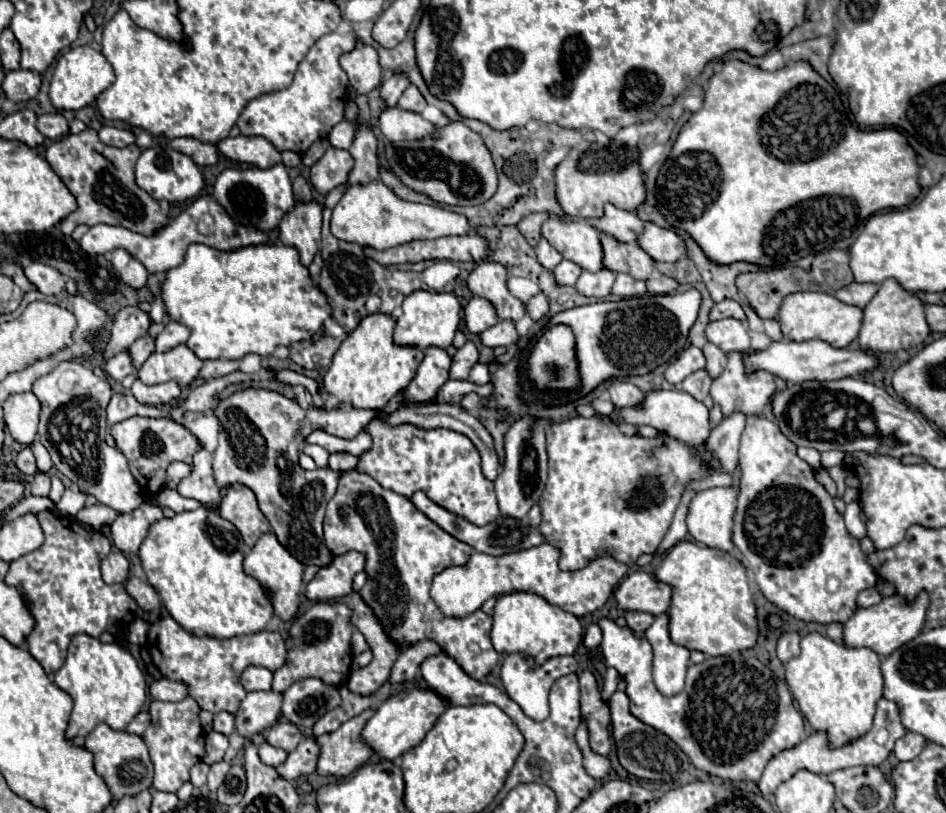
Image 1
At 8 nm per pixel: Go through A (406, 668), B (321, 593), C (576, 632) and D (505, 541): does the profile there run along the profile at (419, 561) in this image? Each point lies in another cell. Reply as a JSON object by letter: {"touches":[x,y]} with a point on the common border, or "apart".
{"A":{"touches":[423,640]},"B":{"touches":[356,551]},"C":{"touches":[490,638]},"D":{"touches":[440,526]}}

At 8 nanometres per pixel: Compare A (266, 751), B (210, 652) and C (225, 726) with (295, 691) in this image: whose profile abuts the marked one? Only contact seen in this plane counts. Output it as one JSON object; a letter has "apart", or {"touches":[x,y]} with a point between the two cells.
{"A":"apart","B":"apart","C":"apart"}

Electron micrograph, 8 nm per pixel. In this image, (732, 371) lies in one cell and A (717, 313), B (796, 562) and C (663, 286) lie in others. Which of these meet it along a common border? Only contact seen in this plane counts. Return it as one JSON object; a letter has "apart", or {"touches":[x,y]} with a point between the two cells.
{"A":"apart","B":{"touches":[754,415]},"C":"apart"}

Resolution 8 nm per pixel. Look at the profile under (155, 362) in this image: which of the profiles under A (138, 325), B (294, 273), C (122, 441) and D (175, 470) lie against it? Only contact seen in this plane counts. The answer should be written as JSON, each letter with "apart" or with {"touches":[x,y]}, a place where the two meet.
{"A":"apart","B":{"touches":[193,352]},"C":"apart","D":"apart"}

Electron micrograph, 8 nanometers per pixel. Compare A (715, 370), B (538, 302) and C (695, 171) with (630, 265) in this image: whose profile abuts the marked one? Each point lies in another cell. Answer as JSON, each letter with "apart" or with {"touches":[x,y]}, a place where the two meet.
{"A":"apart","B":"apart","C":"apart"}

